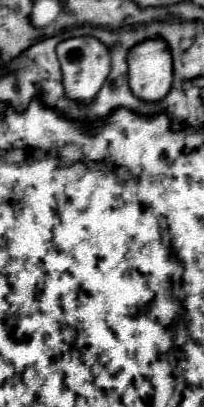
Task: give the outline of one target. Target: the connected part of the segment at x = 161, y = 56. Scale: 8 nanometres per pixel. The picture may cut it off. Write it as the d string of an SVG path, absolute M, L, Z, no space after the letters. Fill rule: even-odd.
M161 37L129 49L129 87L143 101L159 101L171 89L171 51Z

